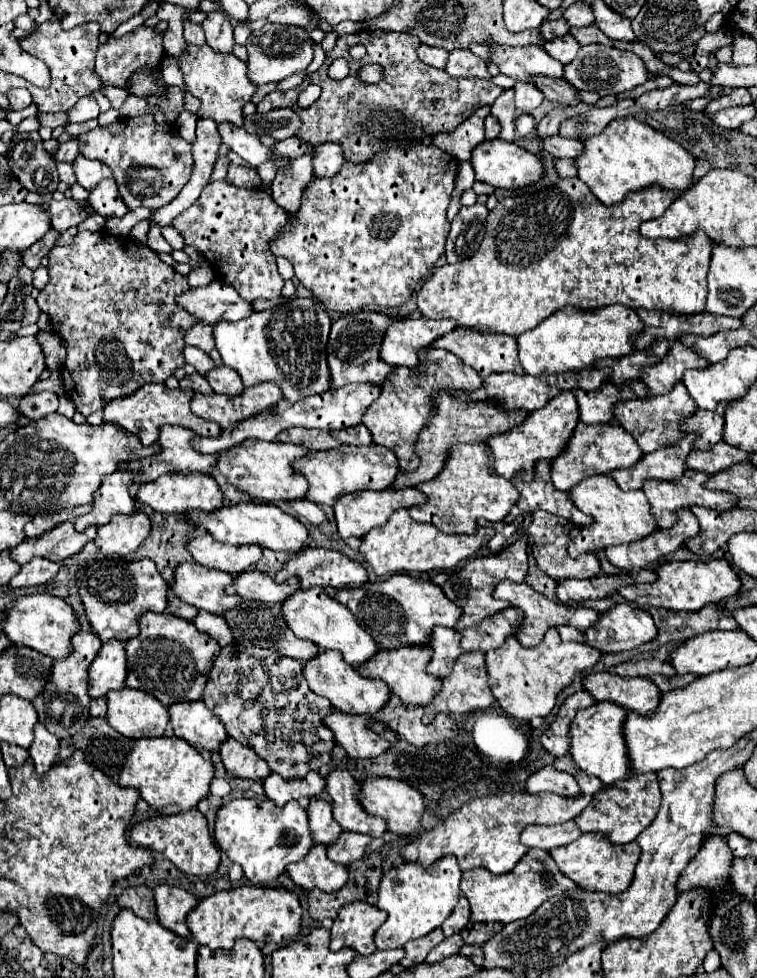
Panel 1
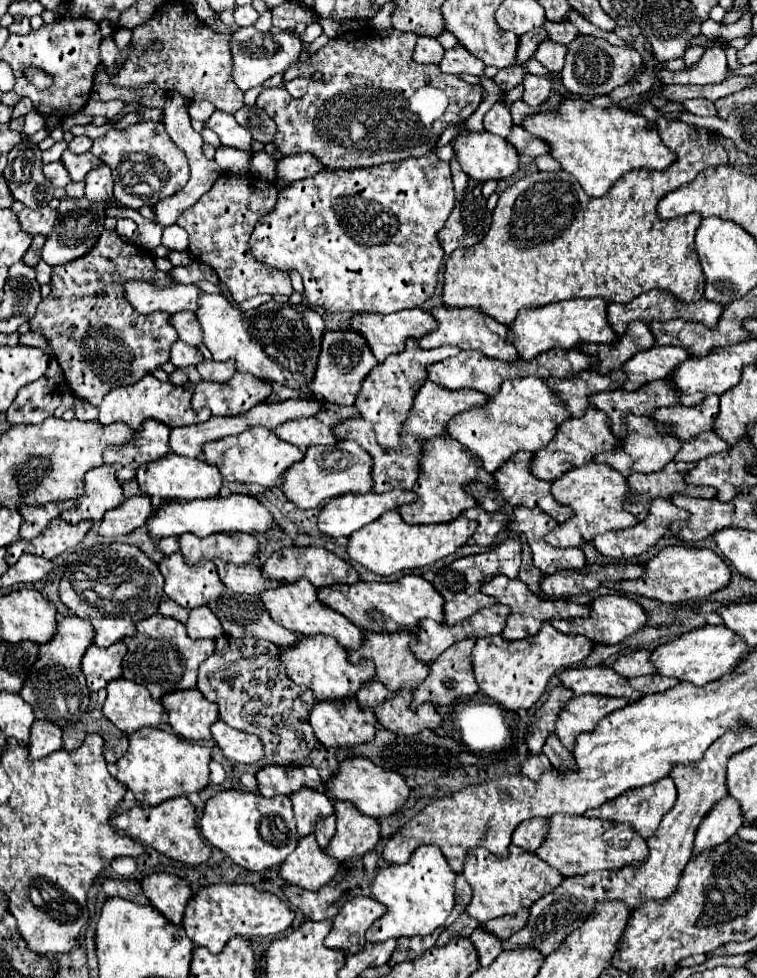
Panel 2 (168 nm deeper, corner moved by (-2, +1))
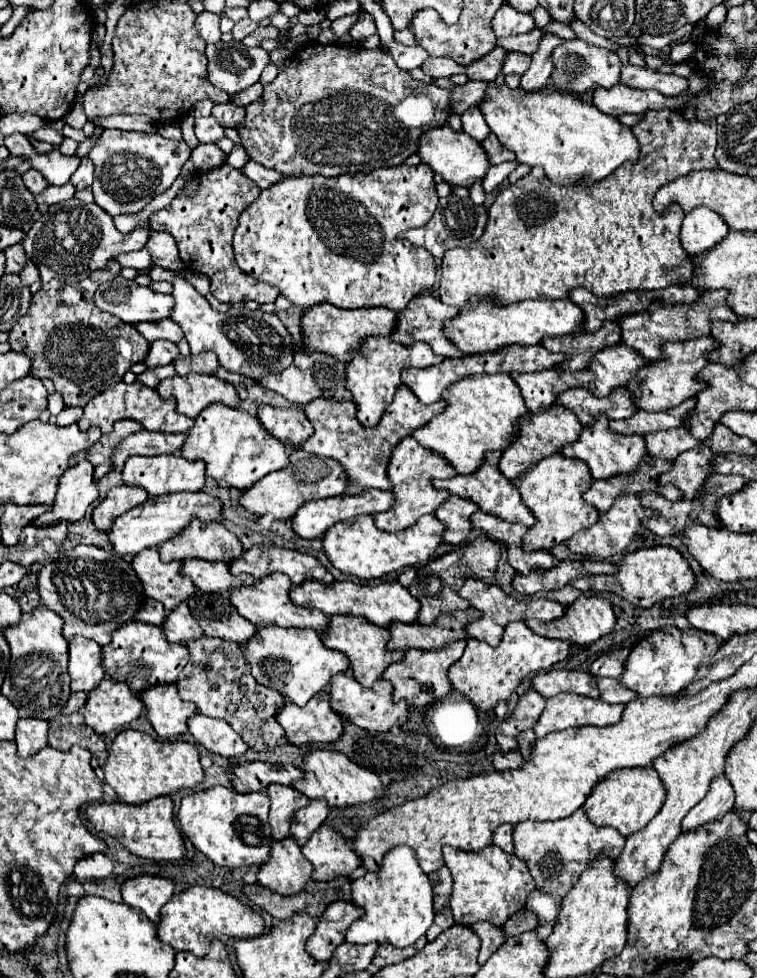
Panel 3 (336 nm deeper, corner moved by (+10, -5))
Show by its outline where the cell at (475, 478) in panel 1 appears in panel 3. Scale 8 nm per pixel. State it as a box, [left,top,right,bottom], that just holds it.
[375,437,457,533]

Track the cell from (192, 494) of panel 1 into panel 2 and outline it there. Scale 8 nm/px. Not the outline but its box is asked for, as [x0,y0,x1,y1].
[137,453,223,501]

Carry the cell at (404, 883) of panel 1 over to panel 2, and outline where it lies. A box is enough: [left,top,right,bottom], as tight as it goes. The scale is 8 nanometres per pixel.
[367,845,455,943]

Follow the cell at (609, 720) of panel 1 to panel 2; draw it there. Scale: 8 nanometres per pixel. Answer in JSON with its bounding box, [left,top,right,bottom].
[555,695,629,749]

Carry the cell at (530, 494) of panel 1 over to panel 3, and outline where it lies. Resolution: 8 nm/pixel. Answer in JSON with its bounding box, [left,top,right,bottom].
[433,451,537,527]

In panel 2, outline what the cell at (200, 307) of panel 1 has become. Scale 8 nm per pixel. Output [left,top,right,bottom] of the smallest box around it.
[123,281,197,315]

